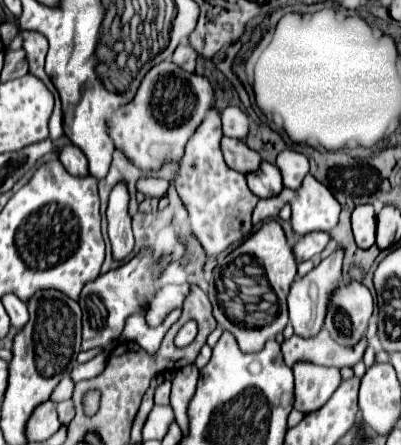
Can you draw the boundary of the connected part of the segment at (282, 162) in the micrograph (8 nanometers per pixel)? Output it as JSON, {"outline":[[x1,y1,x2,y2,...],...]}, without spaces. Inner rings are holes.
{"outline":[[284,150,276,158,276,168,282,174,284,188,298,188,302,184,302,178,308,174,308,158,300,152]]}

